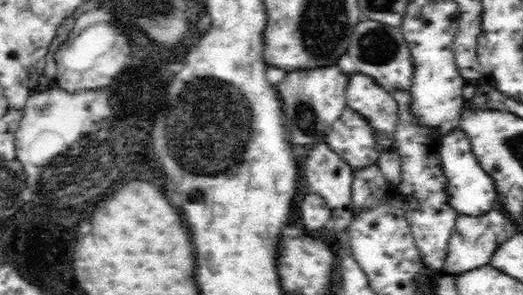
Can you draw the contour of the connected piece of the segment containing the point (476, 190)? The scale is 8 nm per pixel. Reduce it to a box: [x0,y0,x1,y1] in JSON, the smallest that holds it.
[440,128,497,216]

